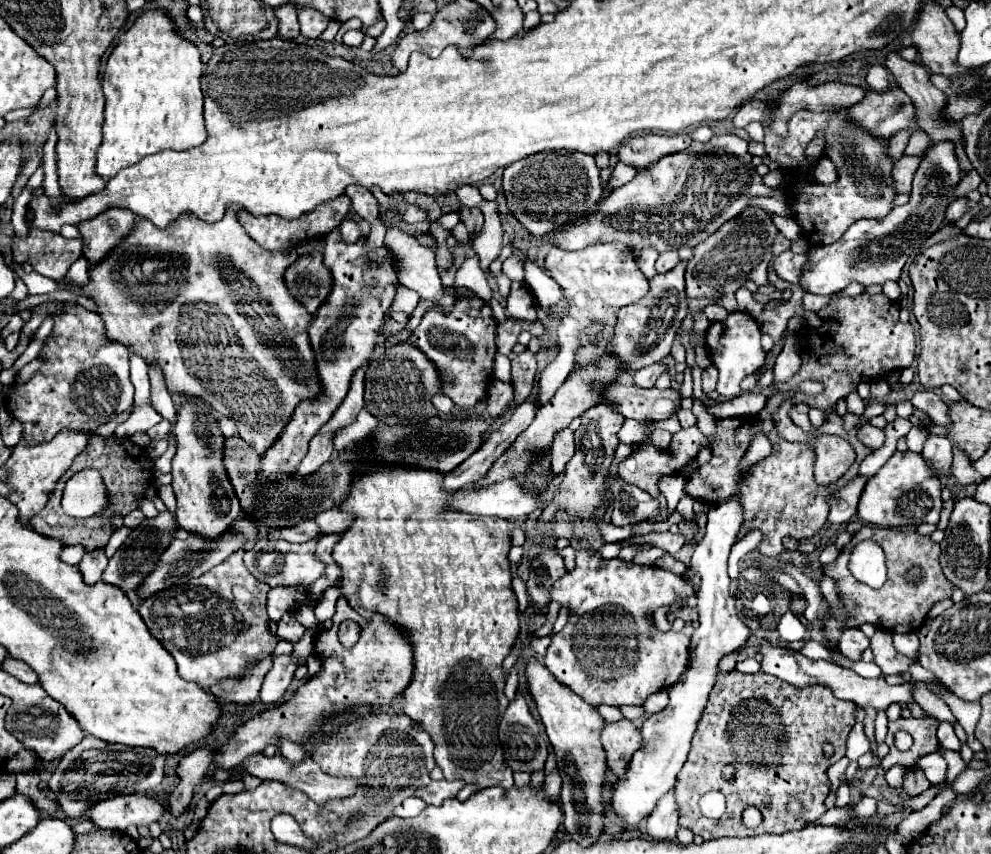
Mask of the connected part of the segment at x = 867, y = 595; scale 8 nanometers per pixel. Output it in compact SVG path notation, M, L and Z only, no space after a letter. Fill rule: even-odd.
M863 526L851 540L847 548L841 550L839 558L823 568L823 574L831 576L833 580L839 582L839 592L841 592L841 602L847 608L847 626L861 626L863 622L871 622L877 628L891 630L891 632L915 632L927 618L927 612L937 604L939 600L951 598L955 586L943 576L941 564L941 546L935 544L929 536L919 536L915 532L899 530L899 528L875 528L875 526ZM863 540L873 540L877 542L883 552L885 552L885 562L887 562L887 582L881 588L871 588L859 580L849 570L849 556L855 548L855 544ZM859 604L861 608L853 614L851 606Z

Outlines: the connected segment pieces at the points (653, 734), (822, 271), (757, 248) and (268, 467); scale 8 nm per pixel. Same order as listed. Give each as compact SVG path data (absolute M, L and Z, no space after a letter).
M733 494L725 498L721 504L709 510L707 514L707 532L703 540L695 546L693 558L689 568L695 570L701 576L701 588L697 592L697 612L699 612L699 628L691 636L691 670L687 670L677 684L667 688L669 694L669 706L657 714L651 714L645 718L641 726L641 740L643 748L639 748L633 756L633 760L627 766L627 772L623 778L619 778L617 786L613 786L611 792L611 810L619 816L627 816L629 826L637 826L643 822L657 806L659 798L663 798L677 782L677 774L683 768L691 738L697 728L697 720L707 704L709 692L715 684L717 664L721 656L737 650L739 646L745 646L747 638L751 636L751 630L739 620L737 606L733 596L729 594L729 574L727 574L727 558L737 542L737 532L743 524L743 508L739 494Z
M951 140L931 144L927 148L927 152L923 154L921 164L915 172L913 188L909 192L909 202L903 204L903 206L893 208L883 220L857 220L853 226L849 226L849 230L845 232L845 236L841 236L841 240L837 244L817 246L815 250L811 250L809 252L809 262L805 264L801 286L811 294L833 294L833 292L839 292L839 290L843 290L845 286L849 286L853 282L863 284L863 286L885 284L889 280L897 282L905 262L909 260L909 254L915 248L919 248L933 232L937 232L941 228L941 224L945 220L945 210L955 200L955 188L961 182L961 178L963 178L963 172L959 168L959 160L955 156L955 144Z
M747 206L741 216L725 222L717 232L713 232L705 242L697 244L693 258L685 272L685 294L687 300L711 298L713 294L733 294L743 286L745 280L755 280L755 284L767 282L767 266L773 258L773 242L777 236L773 218L763 208Z
M333 228L333 232L323 238L323 242L323 264L329 268L333 284L329 296L317 308L309 324L309 340L313 346L317 374L321 382L321 396L301 400L295 406L279 438L261 456L261 472L257 474L257 478L261 480L285 480L299 468L301 460L307 454L309 440L319 432L323 424L329 422L329 416L333 416L333 412L347 396L353 374L363 364L367 364L367 360L383 342L381 334L385 328L387 302L393 300L399 288L399 276L397 268L393 268L393 256L389 248L381 246L369 252L365 236L361 236L353 244L347 244L339 228Z

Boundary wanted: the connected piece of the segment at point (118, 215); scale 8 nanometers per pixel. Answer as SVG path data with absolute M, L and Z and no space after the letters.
M109 210L93 220L85 220L85 224L77 226L83 236L83 254L91 266L101 264L115 244L121 244L131 230L135 228L133 212L125 210Z

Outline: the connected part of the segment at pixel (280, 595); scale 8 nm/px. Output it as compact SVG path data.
M271 588L267 596L267 612L271 620L279 620L283 612L295 610L297 606L311 602L311 594L305 590L295 590L295 588Z

